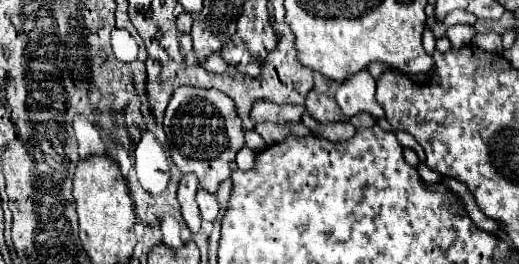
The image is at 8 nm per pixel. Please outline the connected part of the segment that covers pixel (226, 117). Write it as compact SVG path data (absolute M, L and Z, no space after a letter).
M192 86L176 88L166 108L164 132L172 162L182 174L196 174L200 188L210 194L216 194L218 186L236 170L234 156L244 146L244 130L234 102L224 92Z

